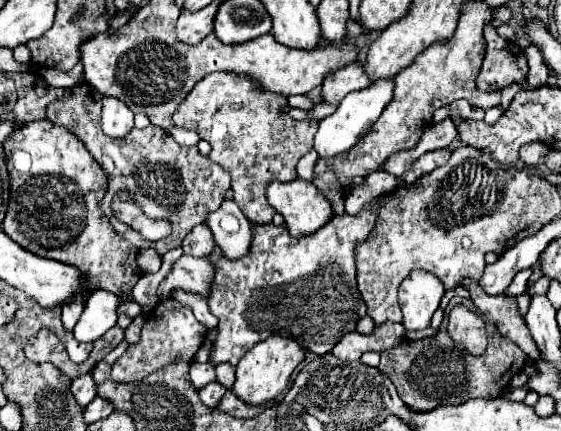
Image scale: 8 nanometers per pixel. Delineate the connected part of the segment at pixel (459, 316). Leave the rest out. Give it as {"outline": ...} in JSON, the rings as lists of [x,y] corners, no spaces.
{"outline":[[[456,306],[450,312],[448,332],[450,332],[454,342],[462,344],[474,356],[484,354],[484,350],[488,346],[484,320],[478,314],[474,314],[468,308],[464,308],[464,306]]]}

